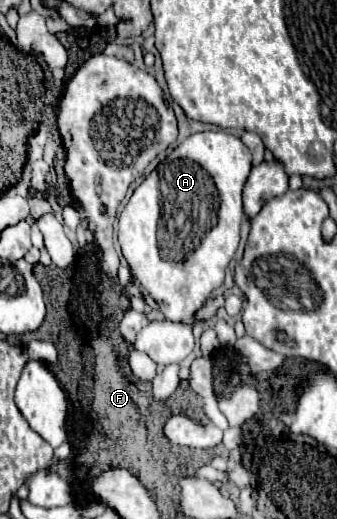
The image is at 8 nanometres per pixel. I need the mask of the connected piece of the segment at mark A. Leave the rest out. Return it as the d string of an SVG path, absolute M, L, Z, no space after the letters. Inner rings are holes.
M223 130L191 134L145 178L123 208L119 216L119 244L123 256L133 270L133 278L157 302L165 318L187 322L193 310L199 310L209 294L223 284L225 270L239 244L239 228L243 222L241 192L249 172L251 152L237 136L225 134Z

